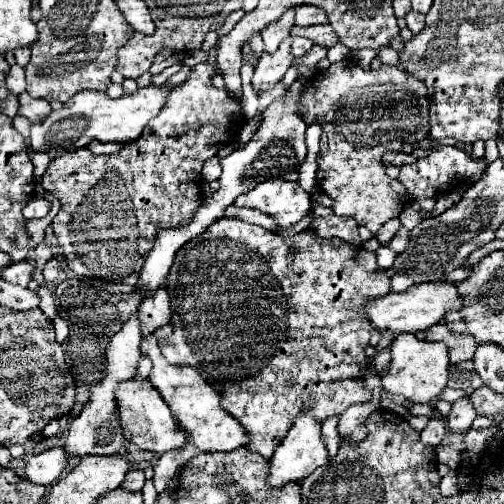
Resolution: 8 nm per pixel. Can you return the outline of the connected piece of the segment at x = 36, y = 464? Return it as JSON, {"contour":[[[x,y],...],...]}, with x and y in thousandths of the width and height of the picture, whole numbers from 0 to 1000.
{"contour":[[[127,889],[87,893],[79,901],[67,901],[56,913],[52,948],[63,952],[67,960],[99,964],[103,956],[111,956],[119,948],[123,933],[131,929],[131,917],[135,917],[135,901]]]}

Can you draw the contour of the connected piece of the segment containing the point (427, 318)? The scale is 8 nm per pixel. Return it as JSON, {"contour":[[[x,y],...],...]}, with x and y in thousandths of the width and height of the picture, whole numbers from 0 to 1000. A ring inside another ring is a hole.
{"contour":[[[845,560],[845,563],[821,563],[802,579],[774,579],[734,603],[722,607],[722,619],[738,647],[746,647],[754,659],[774,655],[782,663],[798,659],[837,659],[861,643],[869,643],[889,619],[917,615],[917,587],[909,579],[909,567],[901,560]]]}

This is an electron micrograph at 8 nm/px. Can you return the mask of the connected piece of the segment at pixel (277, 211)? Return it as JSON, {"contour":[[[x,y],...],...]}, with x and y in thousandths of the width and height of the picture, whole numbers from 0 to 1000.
{"contour":[[[560,353],[528,357],[464,401],[468,409],[504,413],[548,433],[548,444],[567,452],[591,444],[615,425],[615,385],[591,365]]]}

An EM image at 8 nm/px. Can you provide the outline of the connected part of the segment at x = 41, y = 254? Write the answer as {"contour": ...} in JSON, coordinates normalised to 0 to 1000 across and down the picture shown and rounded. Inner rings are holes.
{"contour":[[[75,484],[75,488],[67,492],[67,516],[71,516],[71,532],[75,532],[75,536],[83,536],[87,524],[91,524],[99,512],[103,512],[103,500],[99,500],[87,484]]]}

